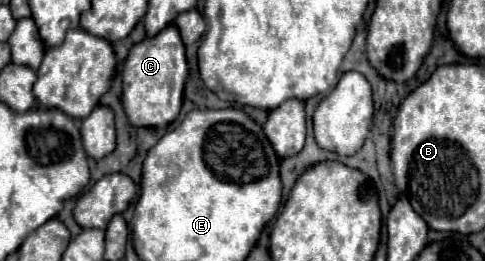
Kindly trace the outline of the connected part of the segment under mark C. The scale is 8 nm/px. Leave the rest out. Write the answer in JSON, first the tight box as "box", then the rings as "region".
{"box":[123,26,188,126],"region":[[[167,26],[153,38],[135,44],[123,68],[123,108],[133,126],[168,126],[178,116],[188,77],[185,46],[178,28]]]}

